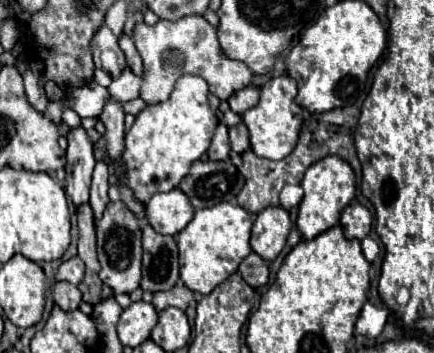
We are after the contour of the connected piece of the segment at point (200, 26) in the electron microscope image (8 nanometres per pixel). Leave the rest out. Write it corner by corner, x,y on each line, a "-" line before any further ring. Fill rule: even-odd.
184,16
176,22
158,20
154,26
146,26
142,22
142,24
136,24
132,40
144,60
140,98
146,104
158,104
168,100
174,88
174,82
182,74
202,76
208,82
210,92
220,100
228,100
234,92
250,86
252,82
252,72
244,62
230,60
224,56
216,36
216,28
210,26
204,20
204,16

